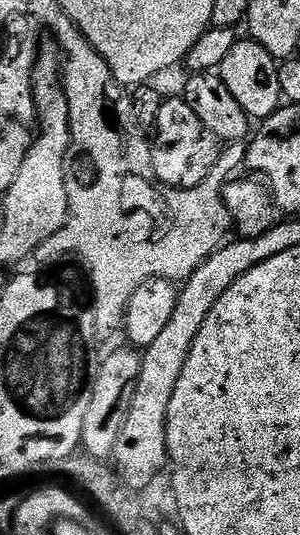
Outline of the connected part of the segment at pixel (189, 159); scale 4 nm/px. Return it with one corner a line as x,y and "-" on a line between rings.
180,96
161,104
156,114
156,139
153,137
150,145
156,180
169,190
192,190
201,186
206,176
210,176
214,164
218,164
222,149
214,132
198,120
194,108
190,108
190,104
186,104

